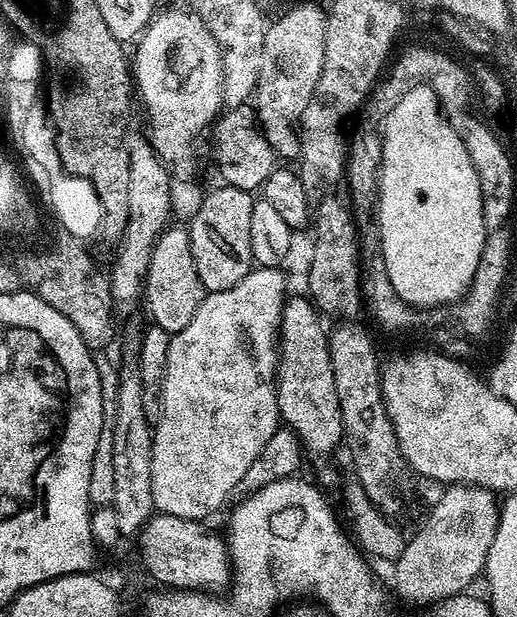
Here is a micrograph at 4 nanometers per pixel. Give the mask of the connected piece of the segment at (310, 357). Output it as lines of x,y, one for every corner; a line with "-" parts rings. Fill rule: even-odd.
288,298
277,328
277,378
275,392
279,418
295,432
306,458
327,459
344,442
337,385
333,385
333,365
329,361
328,328
310,298

